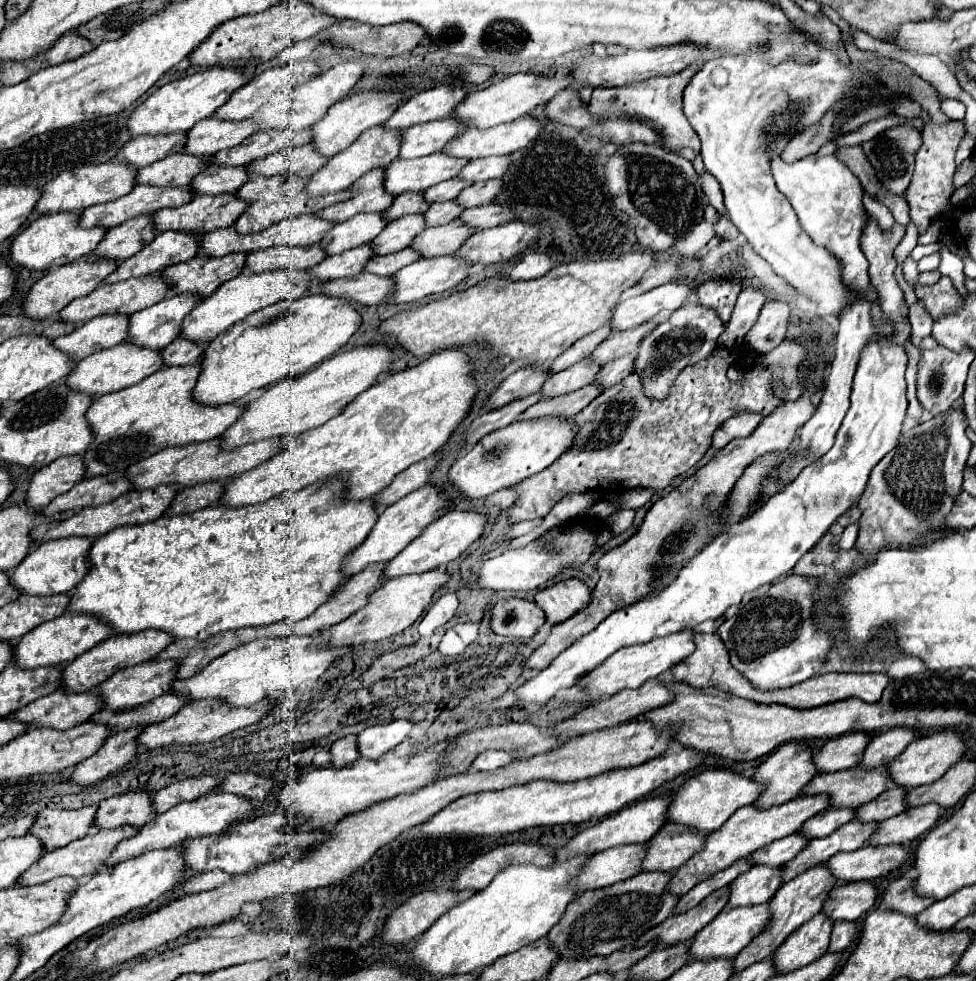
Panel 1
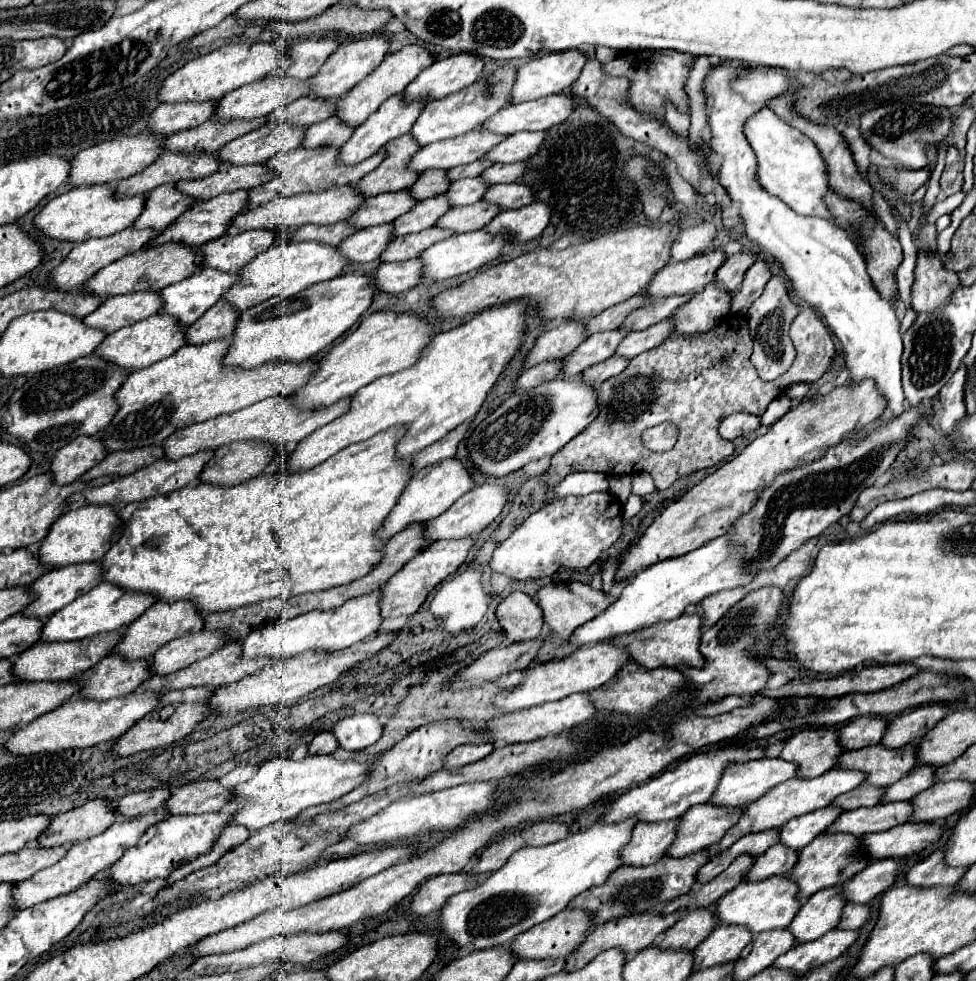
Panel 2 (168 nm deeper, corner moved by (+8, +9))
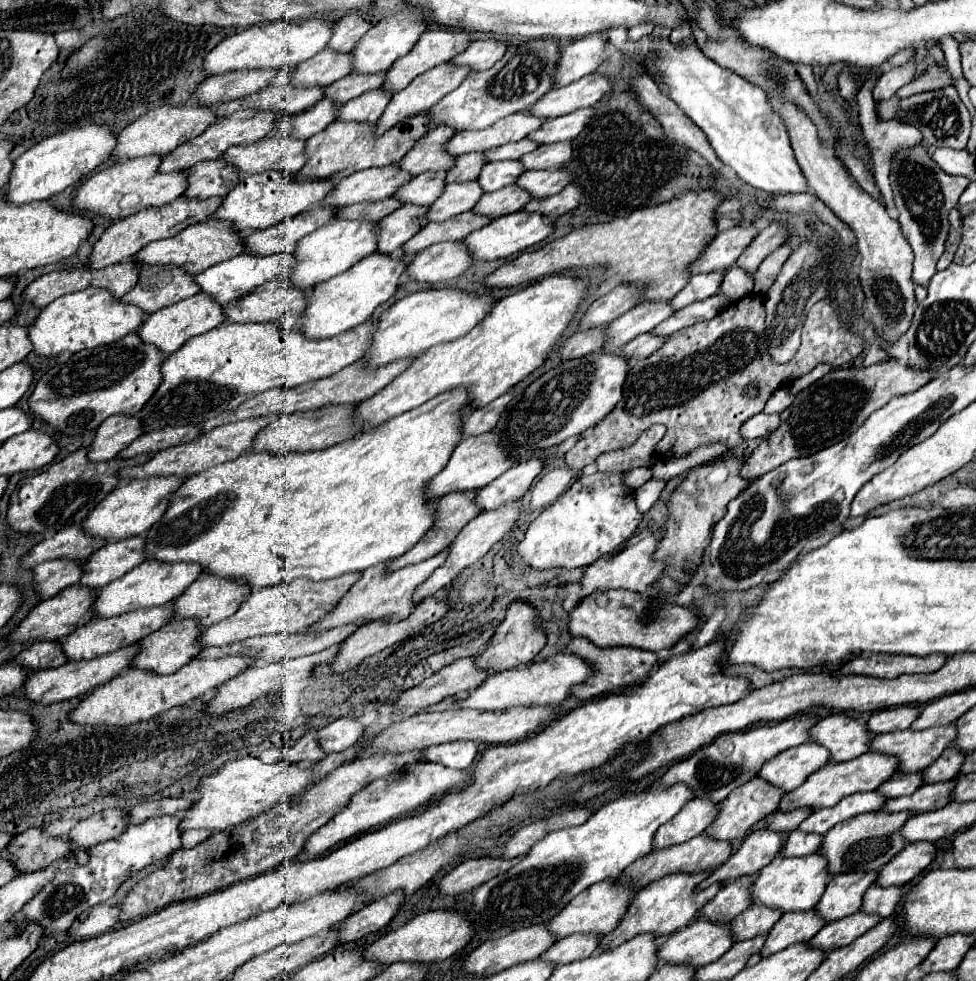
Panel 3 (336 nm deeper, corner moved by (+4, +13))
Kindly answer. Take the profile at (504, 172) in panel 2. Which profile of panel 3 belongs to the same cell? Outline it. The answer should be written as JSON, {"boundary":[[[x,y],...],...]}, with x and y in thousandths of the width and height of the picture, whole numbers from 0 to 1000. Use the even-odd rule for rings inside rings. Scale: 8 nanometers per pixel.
{"boundary":[[[574,145],[574,147],[559,147],[551,149],[547,155],[541,155],[533,161],[533,167],[537,173],[566,173],[574,171],[578,165],[582,165],[586,159],[586,145]]]}

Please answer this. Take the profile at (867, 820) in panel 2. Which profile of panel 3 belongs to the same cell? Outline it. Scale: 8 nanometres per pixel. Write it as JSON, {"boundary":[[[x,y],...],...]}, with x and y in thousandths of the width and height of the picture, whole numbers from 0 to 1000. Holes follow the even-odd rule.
{"boundary":[[[975,797],[949,799],[949,801],[943,801],[934,811],[922,811],[918,815],[910,815],[904,822],[904,826],[910,830],[926,828],[926,826],[934,830],[947,830],[969,822],[973,818],[973,805],[975,805]]]}

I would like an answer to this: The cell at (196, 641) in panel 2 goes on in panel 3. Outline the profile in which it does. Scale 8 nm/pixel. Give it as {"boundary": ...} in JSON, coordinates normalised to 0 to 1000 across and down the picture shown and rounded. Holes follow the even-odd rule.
{"boundary":[[[363,583],[357,587],[348,587],[344,591],[330,591],[324,595],[316,591],[303,591],[303,595],[289,595],[289,597],[285,595],[279,599],[258,601],[256,610],[248,614],[242,626],[209,640],[203,648],[203,654],[207,661],[217,661],[270,646],[305,646],[311,640],[316,640],[316,636],[328,632],[328,628],[334,628],[336,620],[340,620],[340,616],[344,616],[344,612],[348,612],[348,608],[352,608],[352,603],[357,603],[357,599],[365,591],[369,591],[369,585]]]}

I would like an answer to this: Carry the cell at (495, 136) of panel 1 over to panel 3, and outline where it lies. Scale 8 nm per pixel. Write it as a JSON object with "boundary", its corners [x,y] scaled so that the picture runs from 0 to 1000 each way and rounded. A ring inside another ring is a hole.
{"boundary":[[[602,75],[578,90],[566,90],[549,102],[541,114],[549,120],[572,120],[582,114],[611,106],[625,92],[625,82],[615,75]]]}

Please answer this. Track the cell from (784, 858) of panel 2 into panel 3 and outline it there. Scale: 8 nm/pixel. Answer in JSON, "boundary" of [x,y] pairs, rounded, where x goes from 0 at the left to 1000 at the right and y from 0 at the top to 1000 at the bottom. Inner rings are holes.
{"boundary":[[[820,846],[809,848],[809,852],[805,854],[799,873],[826,873],[826,871],[834,871],[840,864],[842,852],[832,852],[832,850],[824,850]]]}

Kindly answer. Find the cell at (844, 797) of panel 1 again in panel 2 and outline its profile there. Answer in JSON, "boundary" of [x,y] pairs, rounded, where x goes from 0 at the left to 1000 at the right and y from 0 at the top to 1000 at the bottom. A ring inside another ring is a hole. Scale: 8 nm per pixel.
{"boundary":[[[893,758],[889,762],[865,767],[861,771],[859,783],[883,785],[887,789],[885,799],[912,801],[918,795],[926,793],[939,779],[939,758],[930,758],[926,762],[908,762],[904,758]]]}

